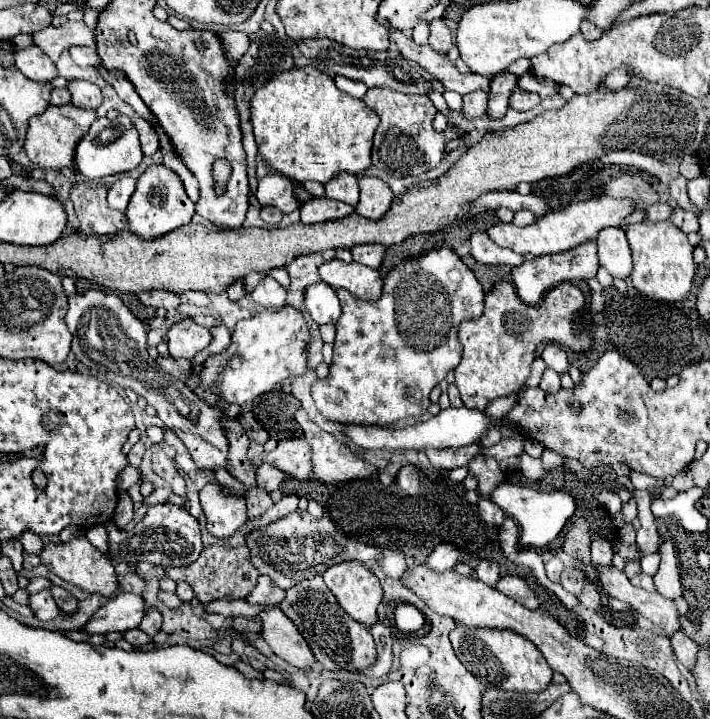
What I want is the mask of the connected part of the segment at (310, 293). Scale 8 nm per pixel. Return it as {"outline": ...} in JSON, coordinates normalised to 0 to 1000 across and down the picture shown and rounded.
{"outline":[[[459,392],[437,395],[431,401],[428,426],[445,451],[465,451],[479,439],[479,420],[473,406]]]}

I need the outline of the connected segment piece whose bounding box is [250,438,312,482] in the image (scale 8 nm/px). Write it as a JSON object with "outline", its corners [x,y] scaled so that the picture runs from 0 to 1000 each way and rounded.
{"outline":[[[428,609],[394,612],[383,629],[369,629],[369,631],[358,634],[352,643],[358,651],[366,651],[369,645],[389,648],[406,665],[420,668],[420,670],[437,668],[437,656],[439,656],[437,620]]]}

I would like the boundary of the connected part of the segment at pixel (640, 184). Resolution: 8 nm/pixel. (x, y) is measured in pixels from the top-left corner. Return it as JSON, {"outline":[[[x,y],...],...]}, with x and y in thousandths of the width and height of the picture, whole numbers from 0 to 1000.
{"outline":[[[876,242],[862,248],[851,261],[851,273],[882,275],[893,281],[893,292],[913,292],[915,287],[932,281],[924,261],[907,253],[899,242]]]}

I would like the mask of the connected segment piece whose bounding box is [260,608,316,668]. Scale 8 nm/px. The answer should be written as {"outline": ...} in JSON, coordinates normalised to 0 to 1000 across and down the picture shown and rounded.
{"outline":[[[375,848],[366,854],[369,862],[369,887],[377,893],[383,907],[417,929],[437,929],[445,924],[445,915],[434,893],[420,882],[414,865],[408,865],[397,848]]]}

